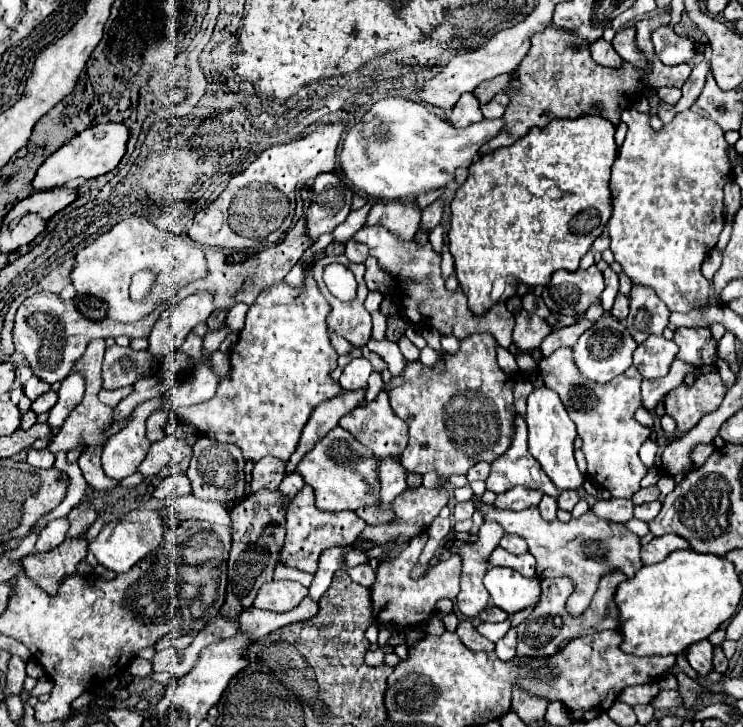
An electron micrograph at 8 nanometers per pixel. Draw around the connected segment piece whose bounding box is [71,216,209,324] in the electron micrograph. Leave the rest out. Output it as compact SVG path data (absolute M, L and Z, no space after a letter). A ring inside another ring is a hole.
M129 216L123 222L119 222L117 226L113 226L107 234L99 236L95 242L91 242L89 246L85 246L83 250L77 252L77 264L71 272L71 280L73 280L73 286L77 288L77 292L97 296L105 302L107 318L125 324L125 322L141 320L151 310L155 310L153 298L143 298L141 302L133 302L129 296L131 276L139 270L151 270L157 276L155 288L165 288L167 282L177 284L173 288L173 292L167 292L171 288L165 288L165 300L169 300L175 294L175 290L179 290L195 280L201 280L209 274L205 254L197 244L193 244L191 240L173 238L173 236L165 234L163 230L155 228L145 218Z

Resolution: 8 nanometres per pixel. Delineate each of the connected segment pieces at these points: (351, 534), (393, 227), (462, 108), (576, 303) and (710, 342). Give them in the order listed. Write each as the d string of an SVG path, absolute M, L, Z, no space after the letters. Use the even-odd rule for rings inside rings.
M307 484L299 490L299 494L293 498L293 502L287 508L287 536L281 546L281 562L287 566L295 566L303 572L315 574L317 562L323 548L341 546L341 538L355 538L365 528L365 522L355 512L321 512L315 508L313 488Z
M373 204L369 218L365 224L385 224L393 234L403 240L413 240L415 232L419 230L421 222L421 208L417 204Z
M463 94L453 108L451 124L455 128L467 128L467 126L471 126L475 122L481 122L481 120L483 120L483 114L479 110L477 98L473 94Z
M597 266L575 272L559 270L551 276L549 284L543 286L541 296L553 314L575 316L597 302L603 288L603 274L597 270Z
M677 328L673 340L679 346L677 358L695 368L715 366L721 360L709 328Z

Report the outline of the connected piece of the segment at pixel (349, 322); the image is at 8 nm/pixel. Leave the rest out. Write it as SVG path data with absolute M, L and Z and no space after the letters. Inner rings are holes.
M327 256L327 258L319 260L315 264L315 268L313 268L313 276L315 276L315 280L317 280L323 296L331 304L331 314L329 314L329 320L327 320L329 330L335 332L335 334L339 334L339 336L343 336L355 348L363 348L371 340L371 316L369 316L369 312L363 306L369 290L365 286L363 274L365 274L365 266L349 262L347 256ZM331 262L347 266L353 272L353 276L357 278L359 286L357 286L357 298L355 300L341 302L335 296L331 296L331 292L327 290L327 286L323 282L323 268L327 264L331 264Z

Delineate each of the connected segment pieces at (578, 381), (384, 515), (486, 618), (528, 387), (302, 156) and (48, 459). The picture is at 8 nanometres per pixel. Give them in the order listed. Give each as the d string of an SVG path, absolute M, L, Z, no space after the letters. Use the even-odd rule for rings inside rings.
M559 348L541 362L541 376L547 388L555 390L565 404L569 418L577 426L577 434L583 440L583 452L587 460L587 474L599 486L611 492L613 498L631 498L641 486L641 478L647 474L639 460L639 448L649 438L651 430L635 420L635 410L641 408L641 374L631 366L625 374L613 378L605 386L591 384L583 378L571 358L571 348Z
M359 508L357 514L367 522L367 524L383 524L391 518L391 512L381 512L379 508Z
M491 606L491 608L485 608L479 618L481 618L481 622L505 622L509 616L505 612L501 612L497 606Z
M517 376L519 380L517 380L517 384L515 384L515 388L513 388L513 396L515 396L515 408L517 408L517 412L523 416L525 414L525 400L527 400L527 396L529 396L529 392L533 390L533 384L529 382L529 380L521 380L521 376Z
M347 122L325 124L301 140L271 146L261 152L247 170L229 180L227 188L213 204L197 212L193 226L189 228L189 238L197 244L233 250L259 250L265 248L265 244L275 244L289 230L293 220L297 184L301 180L313 180L321 172L335 170L337 146L347 126Z
M45 448L45 450L29 450L27 452L27 462L33 468L53 468L55 456Z

